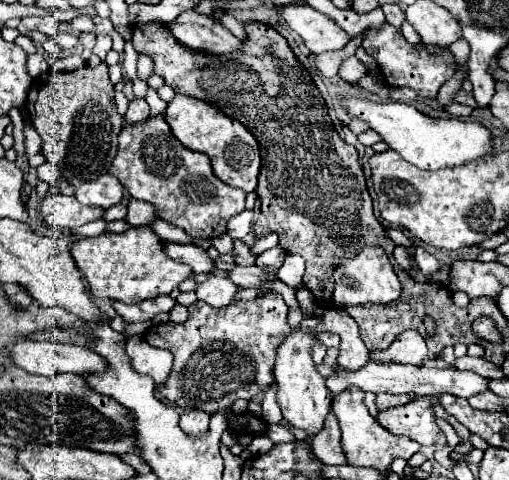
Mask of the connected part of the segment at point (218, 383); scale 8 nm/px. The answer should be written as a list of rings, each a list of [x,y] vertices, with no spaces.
[[[266,293],[266,297],[256,297],[254,301],[234,301],[222,309],[214,309],[202,301],[196,301],[194,305],[188,307],[188,319],[184,323],[152,325],[144,333],[144,339],[152,347],[164,347],[174,355],[172,371],[158,391],[162,393],[164,399],[182,409],[202,409],[206,413],[216,413],[220,407],[230,409],[238,399],[250,401],[258,393],[266,391],[272,383],[276,349],[290,333],[286,313],[288,307],[284,299],[278,293]]]

